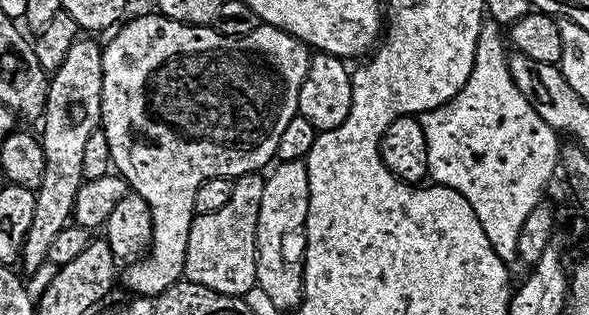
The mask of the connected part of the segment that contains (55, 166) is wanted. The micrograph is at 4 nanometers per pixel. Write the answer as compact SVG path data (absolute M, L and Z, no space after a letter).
M77 39L66 51L66 59L51 74L48 82L45 109L42 116L44 133L39 134L40 145L46 155L46 167L42 167L42 179L34 192L34 219L21 245L19 264L24 264L25 274L38 271L48 261L50 243L54 243L58 231L72 221L72 207L78 187L84 180L82 154L90 131L100 124L100 99L102 97L102 49L92 41Z

